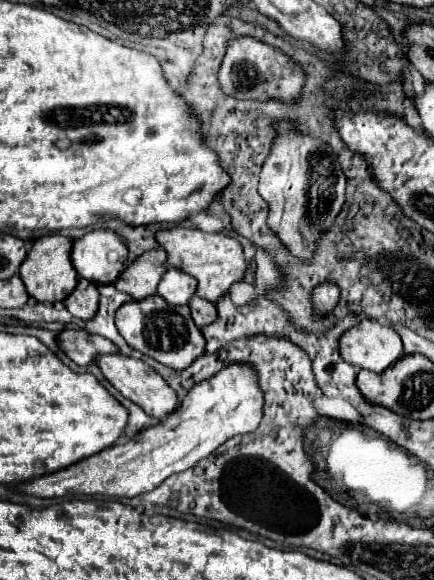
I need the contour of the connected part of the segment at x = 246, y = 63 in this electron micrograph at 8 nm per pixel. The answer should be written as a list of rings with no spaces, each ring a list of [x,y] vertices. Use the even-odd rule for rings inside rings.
[[[250,35],[230,39],[230,45],[226,47],[218,73],[220,91],[230,93],[238,101],[260,101],[260,103],[278,101],[282,105],[296,105],[300,101],[304,81],[306,73],[300,63],[296,63],[284,51]]]

